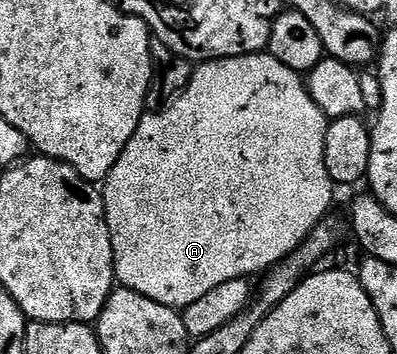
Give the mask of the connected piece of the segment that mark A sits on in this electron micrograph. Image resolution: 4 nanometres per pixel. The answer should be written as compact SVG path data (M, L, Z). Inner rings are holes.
M269 53L241 55L227 59L207 59L195 66L190 84L178 94L177 99L153 113L143 115L132 141L124 145L124 153L104 180L102 200L106 210L106 224L112 237L114 254L114 278L129 291L140 293L160 305L181 309L192 305L199 297L205 297L211 289L224 285L224 281L250 279L261 276L272 267L277 267L323 222L334 203L336 185L330 180L328 165L324 161L324 141L328 120L326 114L312 101L306 79L299 72L288 69Z

